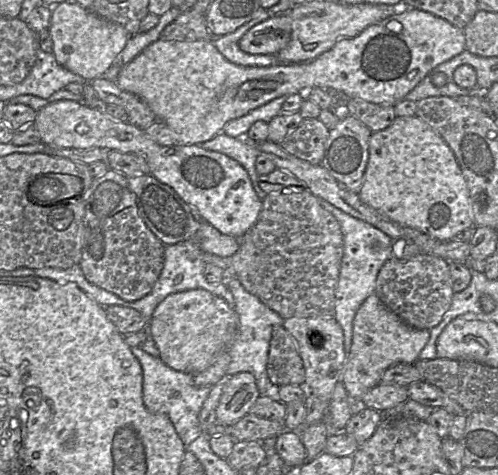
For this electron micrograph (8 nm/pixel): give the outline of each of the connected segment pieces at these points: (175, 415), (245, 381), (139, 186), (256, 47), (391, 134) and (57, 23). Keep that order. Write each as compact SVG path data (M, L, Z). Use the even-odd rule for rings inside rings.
M131 347L131 350L142 367L144 405L151 413L167 415L187 447L202 434L199 414L209 396L211 387L196 386L193 381L194 375L170 368L159 357L151 356L140 347Z
M240 372L224 380L222 396L216 409L217 424L228 427L243 418L260 396L255 377Z
M151 174L128 177L128 183L131 191L137 196L139 215L165 246L192 239L205 222L202 216L184 202L170 186L160 182Z
M287 14L269 17L251 28L239 40L240 49L249 54L277 55L289 43L292 19Z
M398 117L387 128L372 132L368 162L358 191L366 205L384 214L391 221L417 229L439 241L450 241L461 231L473 227L469 191L454 153L446 142L418 117Z
M75 1L59 3L52 9L48 31L53 41L56 61L89 82L103 77L115 61L119 61L119 55L132 36L119 23L86 10Z

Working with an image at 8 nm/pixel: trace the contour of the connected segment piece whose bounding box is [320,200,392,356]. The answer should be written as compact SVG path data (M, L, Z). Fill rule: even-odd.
M320 200L320 204L337 219L343 234L344 252L335 290L334 318L343 330L344 352L347 356L352 347L355 314L363 301L375 293L378 273L384 263L390 259L392 238L371 224L343 212L324 200ZM376 242L380 242L379 249L373 248Z

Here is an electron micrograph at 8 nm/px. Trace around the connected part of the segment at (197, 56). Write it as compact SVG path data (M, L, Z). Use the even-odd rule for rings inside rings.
M409 8L399 13L395 13L392 16L385 18L384 20L374 23L366 27L359 35L351 38L343 38L338 40L335 45L328 51L322 53L314 60L309 62L302 62L296 64L278 63L267 67L251 67L236 65L228 61L213 45L212 42L206 40L197 41L166 41L158 39L151 43L142 52L140 52L130 63L124 65L116 79L116 82L124 91L131 92L141 97L152 110L157 117L157 120L164 122L176 135L178 144L181 145L197 145L212 139L215 135L222 132L224 125L233 119L246 115L250 111L270 102L271 100L280 96L289 96L291 94L300 93L303 98L306 98L306 92L309 89L319 87L331 92L341 94L345 99L362 99L364 101L378 104L378 105L396 105L399 101L403 100L405 96L412 91L420 81L426 77L426 75L438 65L450 60L451 58L459 55L465 50L465 36L464 28L459 28L445 19L436 16L430 12L419 10L416 8ZM390 20L399 21L403 28L399 33L394 33L387 29L387 23Z

